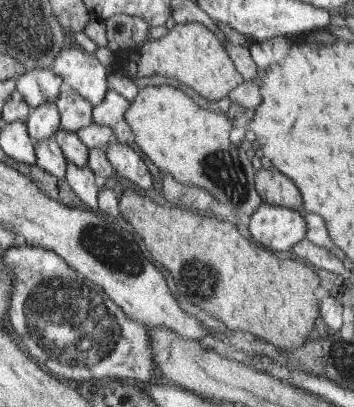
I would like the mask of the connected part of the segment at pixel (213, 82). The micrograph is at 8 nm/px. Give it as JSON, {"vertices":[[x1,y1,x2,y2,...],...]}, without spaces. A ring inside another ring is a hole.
{"vertices":[[198,22,178,23,162,39,148,40,128,51,118,51,116,63,111,68,123,74,128,72,127,76,132,78,148,78,158,74,176,79,213,102,229,96,230,91,244,81,220,40,204,24]]}

